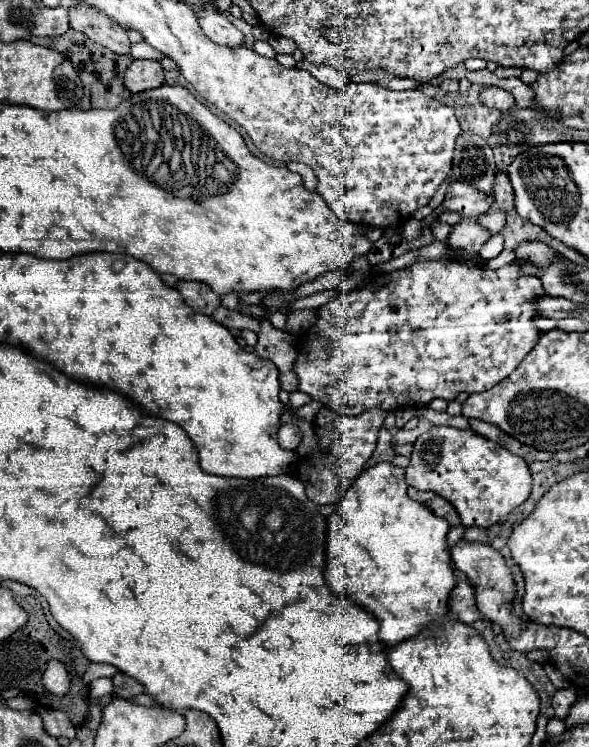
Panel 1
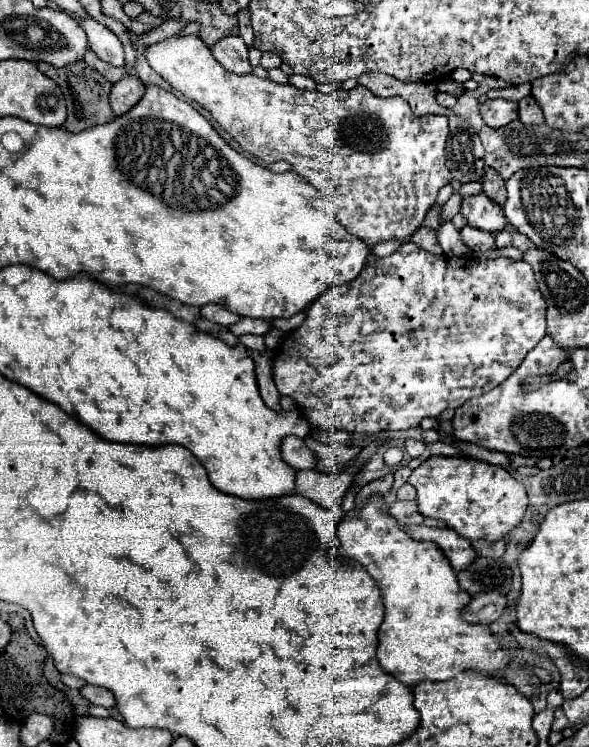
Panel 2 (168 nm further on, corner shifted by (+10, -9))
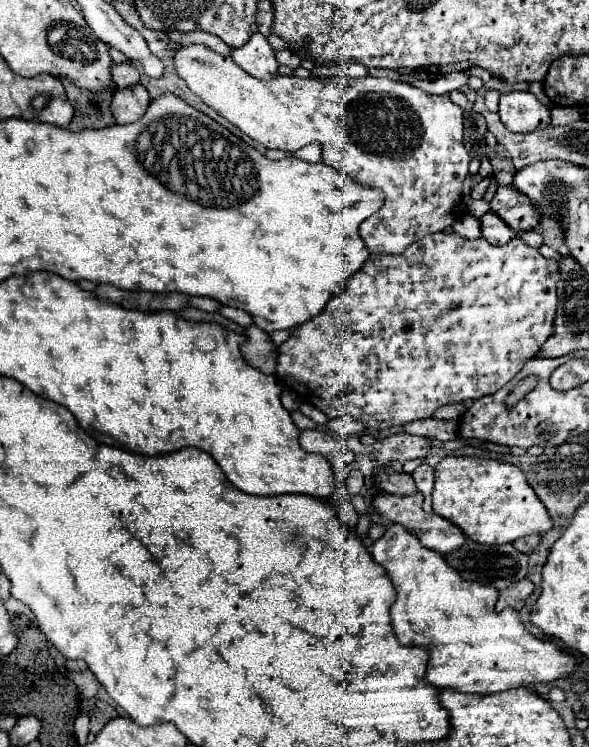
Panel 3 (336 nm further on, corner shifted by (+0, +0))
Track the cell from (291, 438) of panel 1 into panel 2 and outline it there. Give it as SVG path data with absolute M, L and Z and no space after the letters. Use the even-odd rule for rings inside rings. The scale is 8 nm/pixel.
M288 435L282 441L282 459L292 465L294 469L314 469L318 457L308 449L304 439Z

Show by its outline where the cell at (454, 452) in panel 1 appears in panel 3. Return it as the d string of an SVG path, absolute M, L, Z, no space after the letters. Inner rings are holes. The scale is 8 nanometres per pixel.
M446 456L434 468L434 490L432 490L432 508L438 516L444 516L452 524L458 524L462 532L474 542L482 544L506 544L516 538L528 534L542 534L550 530L550 516L542 502L534 494L532 486L526 480L526 474L518 470L518 466L490 460L490 458L462 458L462 456Z

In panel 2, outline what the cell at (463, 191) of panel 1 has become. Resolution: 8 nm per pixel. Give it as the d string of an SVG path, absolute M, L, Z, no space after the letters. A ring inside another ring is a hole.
M484 193L466 197L462 203L462 215L468 219L468 225L476 225L482 231L498 233L508 229L508 221L500 205L496 205Z

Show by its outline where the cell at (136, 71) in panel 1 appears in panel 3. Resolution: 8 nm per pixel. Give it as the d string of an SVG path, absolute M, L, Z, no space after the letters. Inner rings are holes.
M142 84L116 88L112 98L112 112L114 112L116 124L136 122L140 116L144 116L148 104L150 104L150 96Z

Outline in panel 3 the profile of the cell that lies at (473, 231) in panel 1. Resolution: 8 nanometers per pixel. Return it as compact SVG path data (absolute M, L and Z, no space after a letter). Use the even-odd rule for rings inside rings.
M488 212L480 218L480 224L482 224L482 236L490 242L490 244L496 244L496 246L504 246L506 242L510 242L516 232L504 224L496 214Z

